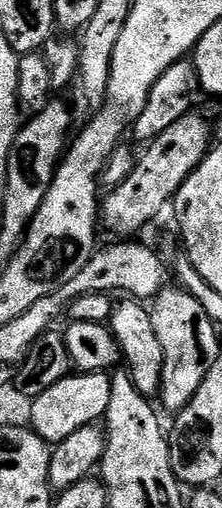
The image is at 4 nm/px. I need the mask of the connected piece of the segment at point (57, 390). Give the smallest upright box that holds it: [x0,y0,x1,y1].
[30,372,111,446]

